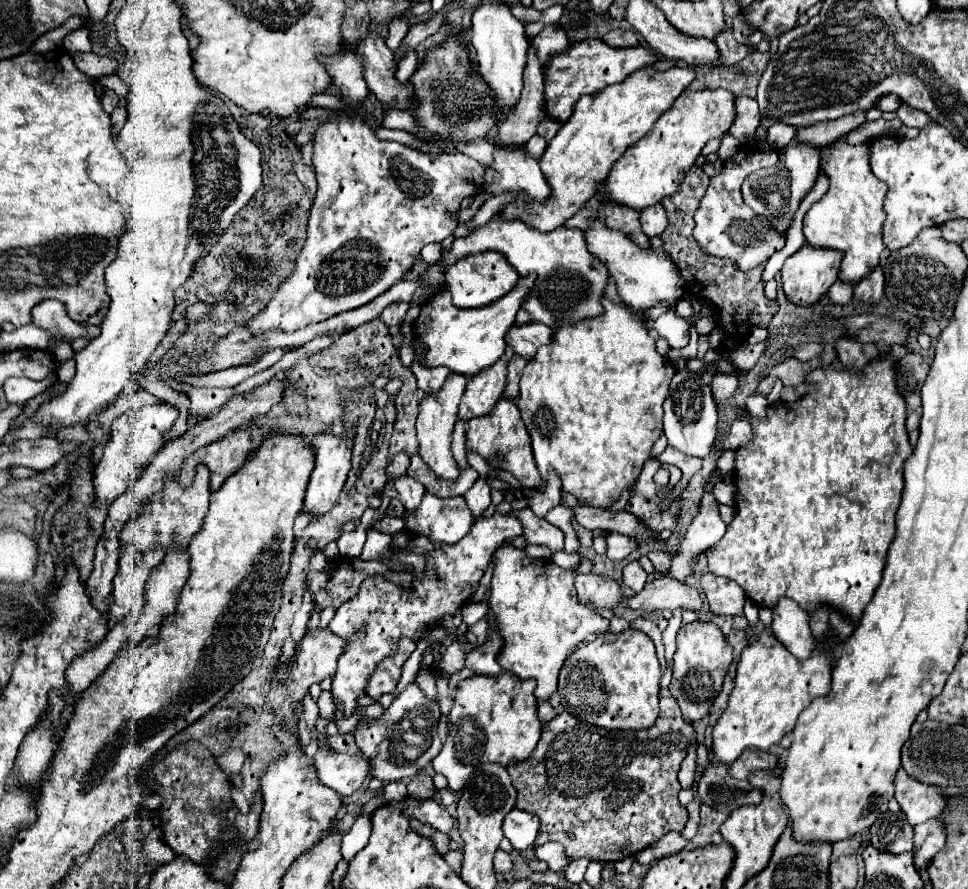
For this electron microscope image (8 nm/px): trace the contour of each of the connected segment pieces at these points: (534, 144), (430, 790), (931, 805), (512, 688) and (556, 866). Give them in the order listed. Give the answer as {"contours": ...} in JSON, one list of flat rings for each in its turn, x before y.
{"contours":[[[536,134,534,138,530,138,530,140,526,142,526,148,530,148,530,156,534,156,534,158,538,160,538,158,542,158,542,154,544,154,544,150,546,150,546,140]],[[418,774,408,784,408,796,414,800,424,800,424,798,428,800,434,796,434,792,436,792,436,788,428,774]],[[904,768,896,772,894,788,894,798,912,826,936,818,946,808,946,796,940,792,940,788,920,784,918,780,910,778]],[[512,672,498,676,476,674,458,684,454,706,448,714,448,738,440,754,432,760,434,770,444,774,450,790,460,790,476,766,498,762,508,766,512,760,526,760,540,740,540,720,534,698,536,682,520,680]],[[546,842,542,846,534,846,534,856,538,860,544,860,548,864,548,868,554,872,564,870,566,864,570,862,570,858,564,852,564,846,558,842]]]}

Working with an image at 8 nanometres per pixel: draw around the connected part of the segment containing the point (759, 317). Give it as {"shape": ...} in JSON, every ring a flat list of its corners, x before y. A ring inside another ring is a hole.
{"shape":[[692,166,686,172,686,178,682,180,680,188,660,202,668,216,668,226,660,234,660,238,662,238,662,248,672,258,672,262,680,270,682,278,686,280,686,290,694,296,702,296,706,302,710,302,718,310,716,322,724,332,722,348,738,348,742,344,744,336,748,336,748,332,752,328,756,328,756,326,768,328,772,316,778,310,778,304,764,296,764,282,762,282,764,266,742,272,730,258,716,258,716,256,702,252,696,238,692,236,692,230,694,230,692,216,694,216,700,200,706,194,708,180,710,178,702,172,702,168]]}

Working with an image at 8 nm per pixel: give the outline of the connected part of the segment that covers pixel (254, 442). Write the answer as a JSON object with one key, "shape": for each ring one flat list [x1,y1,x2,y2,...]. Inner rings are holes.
{"shape":[[254,426,252,430,228,432,224,438,200,448,190,458,186,458,180,466,178,482,182,486,192,484,196,464,206,464,210,468,210,488,212,492,216,492,224,484,224,480,234,470,238,470,244,464,244,460,248,460,248,456,260,444,260,438,262,432,258,426]]}

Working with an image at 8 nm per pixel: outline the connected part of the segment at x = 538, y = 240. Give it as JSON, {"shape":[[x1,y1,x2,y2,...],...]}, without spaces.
{"shape":[[494,216,484,226,476,228,466,238,456,238,452,244,452,250,444,254,446,266,452,264,456,258,476,252,496,250,502,252,508,262,516,268,520,276,528,276,530,272,536,272,536,284,530,292,530,298,524,302,524,310,532,314,532,320,538,320,550,328,558,326,560,322,578,322,584,318,600,316,604,312,600,298,604,294,604,286,608,282,606,266,592,258,586,250,586,242,582,236,582,230,568,230,568,228,556,228,554,232,540,232,534,226,528,226,524,220,502,220]]}

